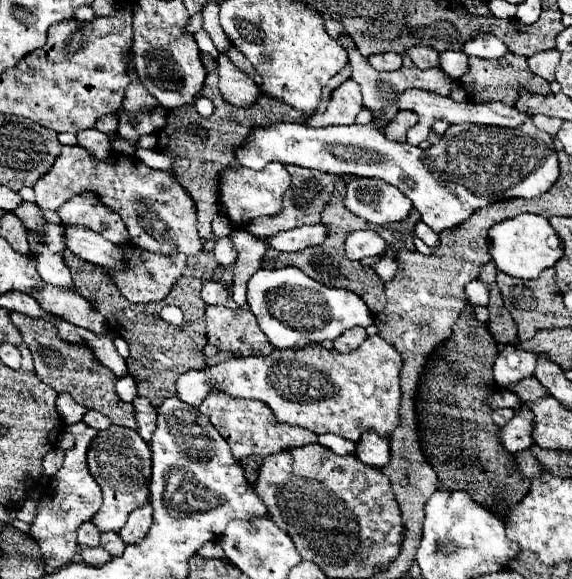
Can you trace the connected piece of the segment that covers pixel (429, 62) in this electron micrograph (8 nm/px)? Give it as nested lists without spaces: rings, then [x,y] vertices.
[[[415,46],[413,50],[407,50],[407,54],[411,56],[411,60],[415,62],[417,68],[421,70],[429,70],[433,66],[439,66],[439,54],[433,48],[427,46]]]

